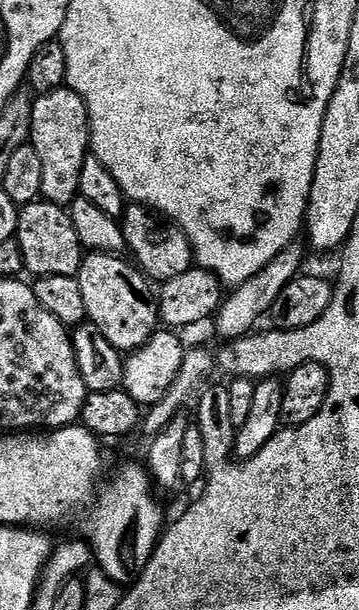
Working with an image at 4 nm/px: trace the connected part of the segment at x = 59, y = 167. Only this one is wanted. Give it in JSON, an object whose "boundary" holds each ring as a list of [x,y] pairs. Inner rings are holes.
{"boundary":[[[70,87],[37,95],[32,102],[32,131],[30,142],[42,161],[41,197],[61,206],[70,206],[80,195],[78,186],[82,162],[90,152],[88,111],[86,102]]]}

